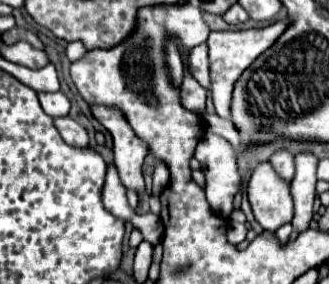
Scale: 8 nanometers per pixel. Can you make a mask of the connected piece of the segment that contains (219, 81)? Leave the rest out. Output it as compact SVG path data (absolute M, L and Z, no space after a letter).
M288 19L276 21L264 29L248 29L248 31L214 31L208 37L208 47L210 47L210 77L212 77L212 97L214 97L214 107L216 113L224 119L230 119L230 97L234 91L234 81L252 65L252 61L264 53L286 29Z

